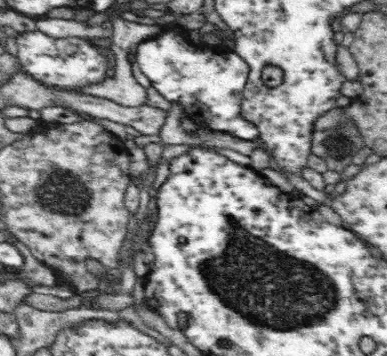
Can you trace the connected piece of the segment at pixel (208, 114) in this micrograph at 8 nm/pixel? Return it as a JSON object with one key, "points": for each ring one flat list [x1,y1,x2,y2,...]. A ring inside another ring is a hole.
{"points":[[167,27,161,35,135,45,132,60,155,87,171,103,177,103,187,117,198,126,233,135,246,141,260,137,258,127,241,116,243,88,250,67,234,51,217,53,202,50,187,37]]}

